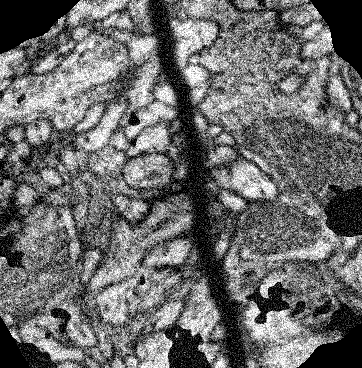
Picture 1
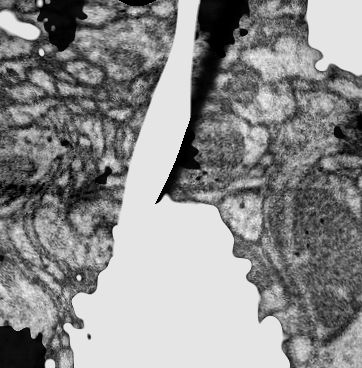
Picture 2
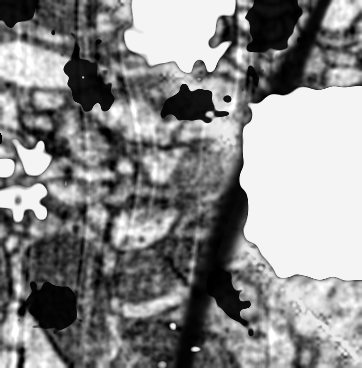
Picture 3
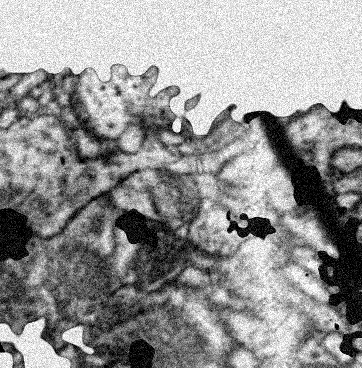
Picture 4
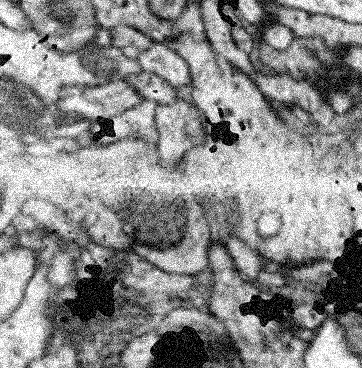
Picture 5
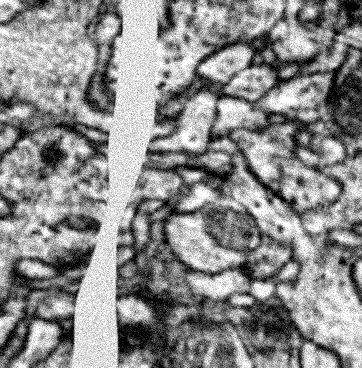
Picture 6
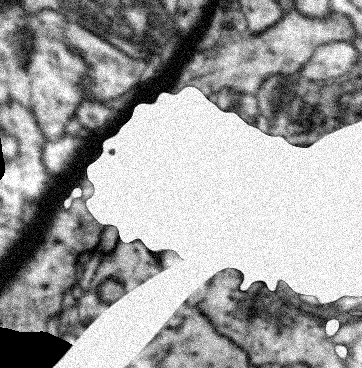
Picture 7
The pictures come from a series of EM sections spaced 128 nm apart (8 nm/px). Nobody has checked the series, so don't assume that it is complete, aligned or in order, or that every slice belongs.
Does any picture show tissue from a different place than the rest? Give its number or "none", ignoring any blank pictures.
none

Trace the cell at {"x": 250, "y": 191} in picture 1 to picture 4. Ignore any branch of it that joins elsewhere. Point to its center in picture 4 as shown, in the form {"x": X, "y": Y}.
{"x": 213, "y": 230}

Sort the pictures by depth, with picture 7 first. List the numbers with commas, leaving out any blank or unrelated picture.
7, 6, 5, 4, 3, 2, 1

